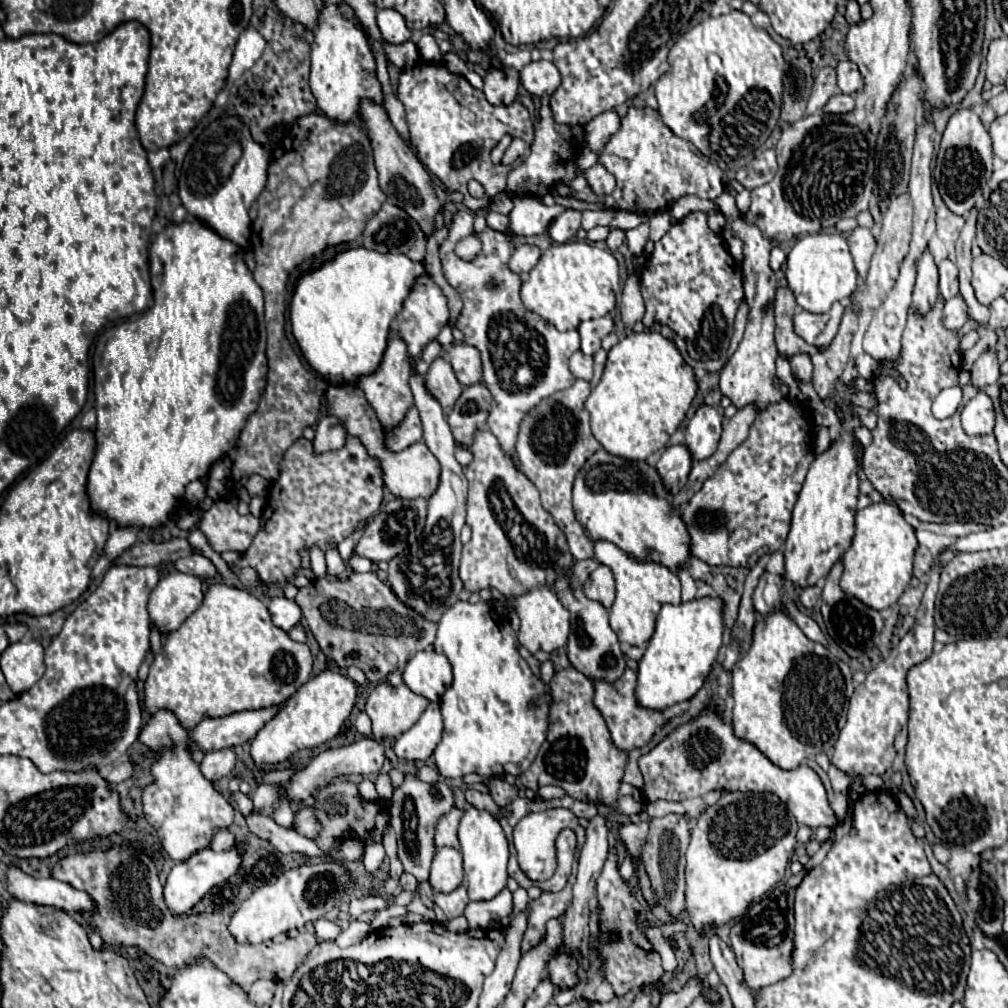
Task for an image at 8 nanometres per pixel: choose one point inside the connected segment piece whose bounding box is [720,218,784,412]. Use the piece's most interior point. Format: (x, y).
(748, 378)

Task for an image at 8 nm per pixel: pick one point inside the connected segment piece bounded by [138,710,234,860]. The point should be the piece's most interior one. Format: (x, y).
(184, 808)

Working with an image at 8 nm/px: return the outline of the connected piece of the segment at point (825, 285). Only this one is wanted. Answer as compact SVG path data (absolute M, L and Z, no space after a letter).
M808 234L796 242L796 246L790 250L786 260L786 282L792 290L796 304L808 312L828 312L830 306L838 300L848 298L854 288L858 274L854 270L852 254L848 250L846 238L842 234Z

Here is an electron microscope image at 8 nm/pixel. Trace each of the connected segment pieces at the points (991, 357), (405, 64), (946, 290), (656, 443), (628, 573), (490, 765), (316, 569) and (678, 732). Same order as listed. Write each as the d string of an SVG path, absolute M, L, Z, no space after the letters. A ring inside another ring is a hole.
M984 352L972 366L970 370L970 384L976 390L984 390L986 386L994 384L1000 376L1000 368L998 368L998 358L994 352Z
M382 42L382 48L384 52L388 54L390 62L394 66L398 66L400 70L406 70L406 68L412 68L420 56L416 56L416 44L414 42L404 42L404 44L388 44L388 42Z
M942 260L938 264L938 272L940 272L940 296L944 300L950 300L958 294L958 268L954 262L950 260Z
M644 330L640 334L630 334L622 338L610 352L606 360L606 368L600 384L590 392L586 400L586 410L590 412L590 426L594 438L602 444L602 448L614 456L626 460L646 460L650 454L664 450L670 436L676 432L680 422L684 420L694 396L696 396L696 378L692 368L686 366L682 354L676 346L664 338L660 332Z
M592 540L594 556L612 568L616 578L616 600L610 608L610 626L620 642L644 646L654 634L654 622L662 604L680 604L680 580L666 566L656 562L642 562L620 550L608 540Z
M456 602L446 610L446 614L442 614L434 648L436 652L446 654L454 670L454 682L440 700L444 734L434 750L436 768L444 778L462 778L466 774L500 776L500 768L504 774L518 776L530 766L530 762L534 762L546 738L546 702L550 702L550 688L532 674L514 644L516 634L508 618L498 614L486 602ZM534 700L538 702L538 708L534 708Z
M312 548L312 554L310 554L310 568L312 568L314 578L324 578L324 576L326 576L324 552L320 552L318 548Z
M704 710L694 722L688 722L680 728L676 728L670 736L666 736L656 748L652 748L648 754L644 754L640 758L640 770L644 774L644 798L646 800L674 800L674 802L682 802L686 798L700 798L710 790L754 790L754 792L772 792L776 794L782 802L786 802L788 810L796 816L798 824L804 824L812 830L820 828L820 826L828 826L828 828L836 828L838 826L838 818L834 814L834 810L830 808L826 790L822 780L818 778L818 774L808 766L802 764L796 768L796 772L786 772L782 768L778 768L776 764L772 764L756 746L742 742L740 738L734 738L732 726L730 722L726 722L724 718L718 716L716 710Z

